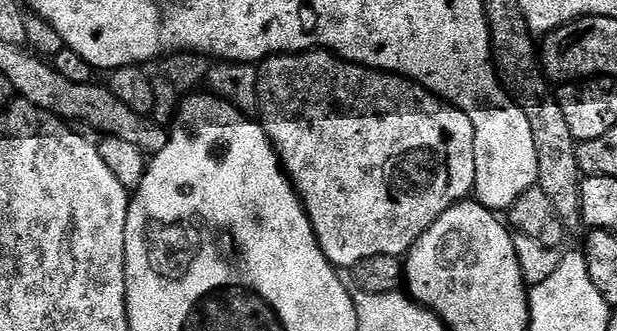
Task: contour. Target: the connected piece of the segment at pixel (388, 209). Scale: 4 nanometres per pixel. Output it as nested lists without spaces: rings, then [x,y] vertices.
[[[310,50],[270,56],[264,61],[259,72],[257,88],[259,105],[259,123],[269,136],[273,149],[286,176],[289,177],[296,193],[305,205],[305,212],[317,236],[317,245],[329,259],[329,263],[338,270],[351,270],[359,262],[376,256],[404,257],[414,242],[444,214],[452,204],[460,204],[473,191],[475,180],[475,158],[473,157],[473,124],[465,114],[451,104],[428,92],[419,84],[406,80],[391,72],[378,72],[376,68],[367,68],[354,64],[332,52]]]

